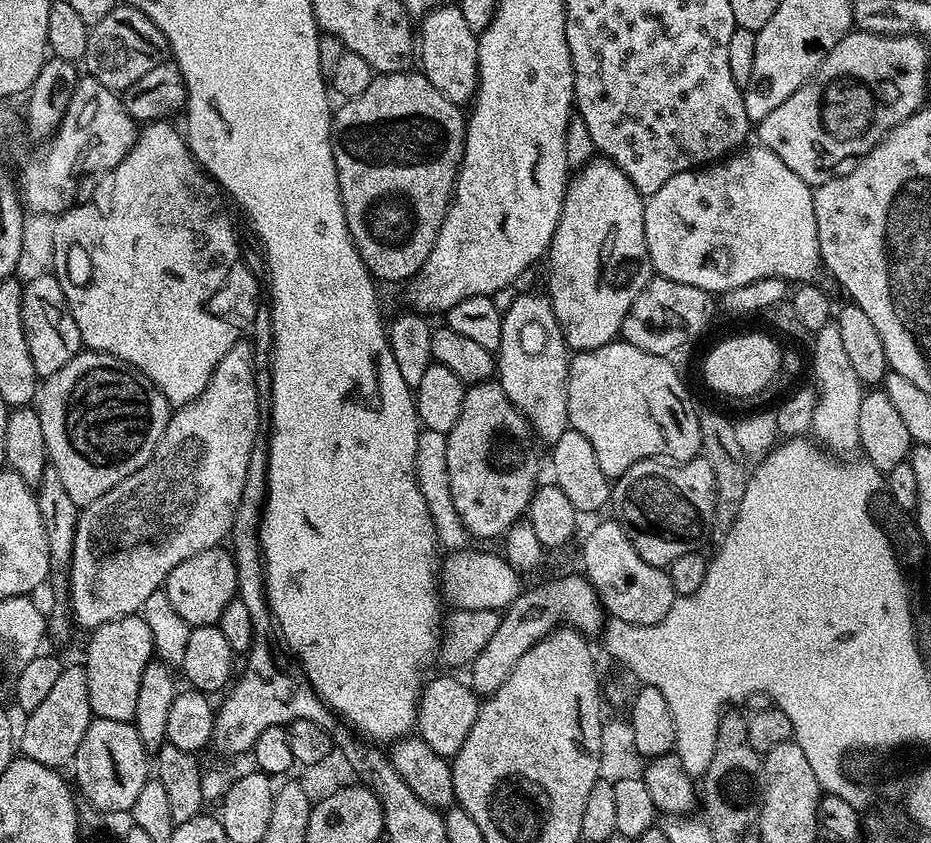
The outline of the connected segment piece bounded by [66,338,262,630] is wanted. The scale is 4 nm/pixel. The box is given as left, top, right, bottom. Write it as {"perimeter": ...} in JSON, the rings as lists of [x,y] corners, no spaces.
{"perimeter":[[[240,338],[237,339],[234,346],[230,346],[230,350],[226,350],[222,362],[218,362],[206,390],[202,390],[202,394],[189,404],[179,405],[169,415],[166,430],[162,434],[150,462],[146,462],[146,466],[142,466],[142,470],[130,474],[130,478],[118,482],[118,486],[114,486],[109,492],[102,494],[102,498],[80,508],[78,526],[74,530],[74,552],[68,570],[68,594],[66,597],[67,603],[70,605],[70,615],[79,627],[81,624],[85,630],[91,630],[106,622],[114,622],[118,618],[137,615],[143,609],[146,598],[150,598],[150,594],[161,591],[164,579],[168,577],[170,570],[174,570],[174,566],[178,566],[178,562],[186,562],[186,558],[194,558],[194,554],[202,554],[202,550],[210,550],[225,543],[224,540],[233,531],[235,511],[238,510],[239,499],[242,498],[243,486],[246,483],[250,452],[261,435],[259,434],[260,423],[262,423],[262,417],[259,414],[259,396],[255,392],[252,347],[247,339]]]}

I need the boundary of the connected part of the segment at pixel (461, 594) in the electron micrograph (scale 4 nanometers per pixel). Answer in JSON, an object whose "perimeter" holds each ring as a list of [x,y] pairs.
{"perimeter":[[[452,550],[443,557],[438,573],[438,587],[443,599],[453,605],[453,609],[461,612],[477,612],[478,610],[503,610],[516,601],[522,591],[521,573],[508,563],[503,555],[495,556],[492,552],[468,552],[469,550]]]}

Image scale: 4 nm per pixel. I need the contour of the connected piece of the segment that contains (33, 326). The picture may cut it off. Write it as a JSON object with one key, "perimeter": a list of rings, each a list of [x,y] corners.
{"perimeter":[[[52,275],[55,276],[36,276],[32,281],[27,281],[22,294],[22,330],[26,334],[26,346],[30,346],[34,370],[40,378],[58,374],[58,370],[62,370],[62,366],[66,366],[70,358],[82,351],[78,322],[74,322],[66,294],[62,294],[61,277]]]}

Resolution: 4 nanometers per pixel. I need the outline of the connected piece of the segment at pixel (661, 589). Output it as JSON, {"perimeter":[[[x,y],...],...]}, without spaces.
{"perimeter":[[[615,518],[607,519],[589,530],[584,549],[580,552],[580,560],[584,563],[583,575],[594,586],[605,613],[631,624],[653,624],[666,618],[666,610],[670,610],[677,597],[667,571],[650,566],[650,562],[634,550],[619,522]]]}

